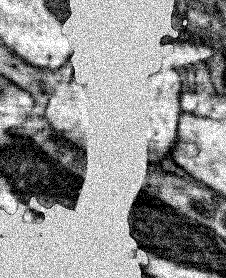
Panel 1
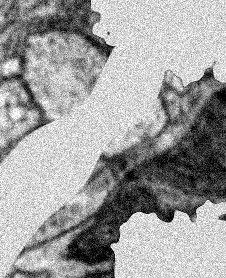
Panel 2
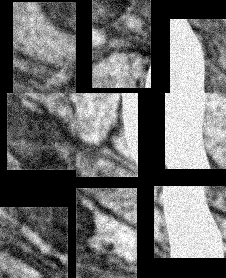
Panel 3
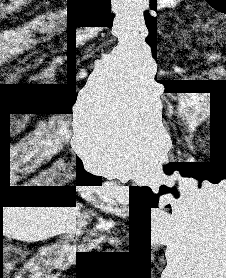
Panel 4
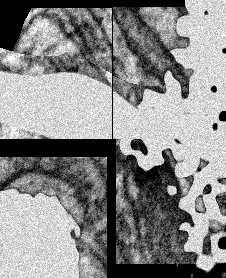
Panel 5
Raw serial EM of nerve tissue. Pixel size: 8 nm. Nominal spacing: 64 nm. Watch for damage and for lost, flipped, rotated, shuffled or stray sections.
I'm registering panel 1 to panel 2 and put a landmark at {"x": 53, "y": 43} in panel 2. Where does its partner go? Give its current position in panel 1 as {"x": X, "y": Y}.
{"x": 198, "y": 52}

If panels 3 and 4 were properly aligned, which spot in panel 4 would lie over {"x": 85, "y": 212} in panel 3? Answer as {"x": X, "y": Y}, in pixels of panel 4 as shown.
{"x": 62, "y": 131}

